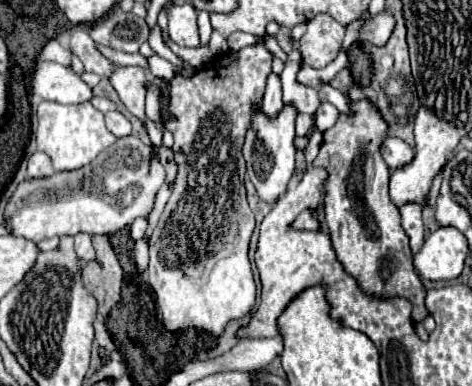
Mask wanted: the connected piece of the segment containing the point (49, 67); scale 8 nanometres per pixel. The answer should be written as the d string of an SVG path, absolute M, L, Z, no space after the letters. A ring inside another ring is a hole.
M44 61L34 65L32 91L56 103L80 103L92 97L92 89L70 67Z

